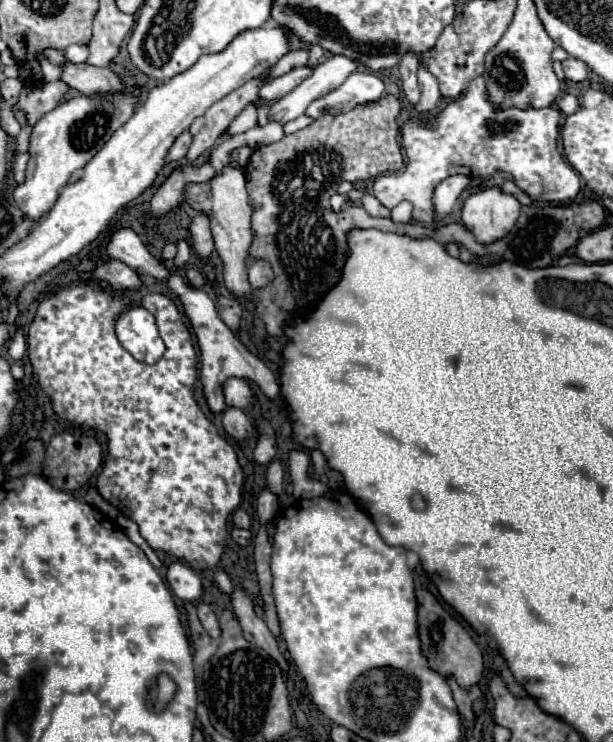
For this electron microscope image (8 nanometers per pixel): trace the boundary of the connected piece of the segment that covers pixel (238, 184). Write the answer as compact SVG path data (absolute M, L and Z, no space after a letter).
M231 160L227 166L211 178L211 182L201 182L201 184L191 184L185 190L185 202L195 208L197 212L203 212L211 220L211 230L213 230L213 240L215 248L223 260L223 278L227 290L237 296L237 298L247 298L251 296L251 286L247 282L247 248L251 244L251 208L247 204L247 190L245 190L245 176L239 166L239 162Z

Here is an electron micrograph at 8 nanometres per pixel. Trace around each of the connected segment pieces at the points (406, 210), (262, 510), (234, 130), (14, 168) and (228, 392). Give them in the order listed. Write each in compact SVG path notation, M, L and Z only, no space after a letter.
M401 202L391 210L391 220L393 222L409 222L411 220L411 202Z
M265 488L259 496L259 504L257 504L257 514L261 524L265 526L269 520L273 520L279 514L279 506L277 506L277 498Z
M247 104L247 106L235 116L235 120L229 124L227 134L229 134L229 136L243 134L243 132L247 132L247 130L251 130L251 128L255 128L255 126L257 126L257 110L255 110L253 104Z
M27 152L25 154L13 154L13 158L11 158L11 174L13 174L13 180L17 184L25 182L25 166L27 166L29 158L31 156Z
M229 378L223 384L223 392L225 392L225 402L227 406L235 406L241 410L249 410L253 406L253 390L249 386L247 380L243 378Z

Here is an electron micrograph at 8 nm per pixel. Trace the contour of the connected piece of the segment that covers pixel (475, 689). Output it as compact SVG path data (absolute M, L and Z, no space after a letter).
M453 678L447 680L449 686L453 688L453 698L457 702L457 708L459 708L459 714L468 721L474 721L475 715L472 710L472 703L477 697L481 697L482 692L478 685L472 686L469 690L461 690Z

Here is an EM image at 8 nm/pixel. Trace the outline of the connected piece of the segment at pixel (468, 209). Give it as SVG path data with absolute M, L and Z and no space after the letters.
M489 186L467 196L461 220L477 242L491 244L515 226L519 210L521 204L515 196L505 194L499 186Z

